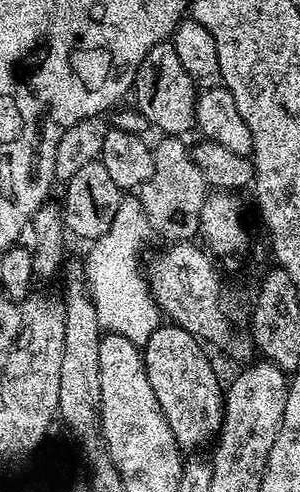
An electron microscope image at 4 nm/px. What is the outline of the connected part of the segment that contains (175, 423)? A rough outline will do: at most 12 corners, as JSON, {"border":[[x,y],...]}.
{"border":[[163,322],[141,348],[183,446],[214,441],[225,392],[189,330]]}

